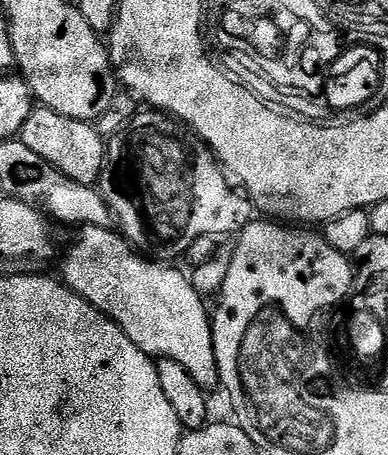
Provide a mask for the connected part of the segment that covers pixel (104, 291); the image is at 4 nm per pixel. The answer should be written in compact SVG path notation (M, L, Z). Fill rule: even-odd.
M83 226L79 230L76 242L68 249L64 257L64 284L75 293L82 295L86 303L93 305L98 311L108 314L113 323L122 327L122 331L142 352L153 359L163 359L179 363L182 368L205 391L212 391L220 385L218 359L214 355L214 339L212 338L212 322L210 309L204 306L205 298L192 286L191 280L184 277L173 266L149 259L133 249L119 232L102 227Z

